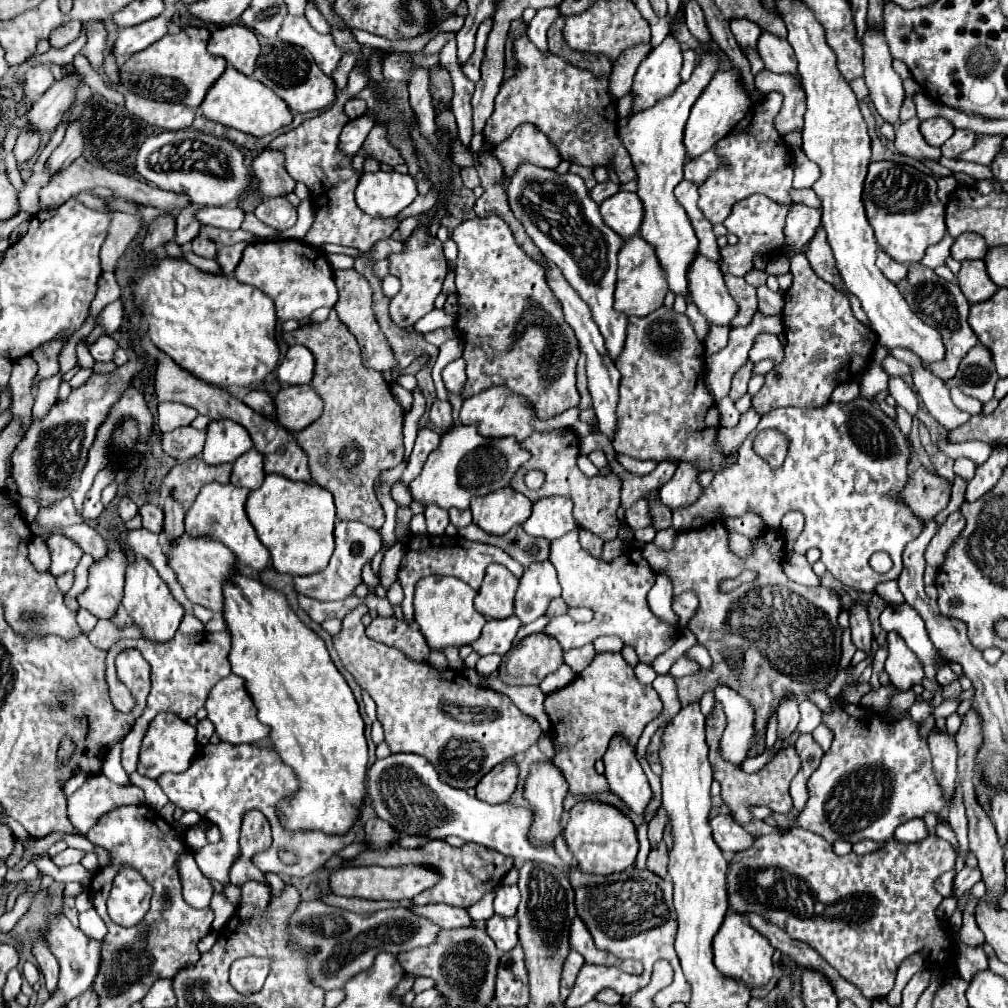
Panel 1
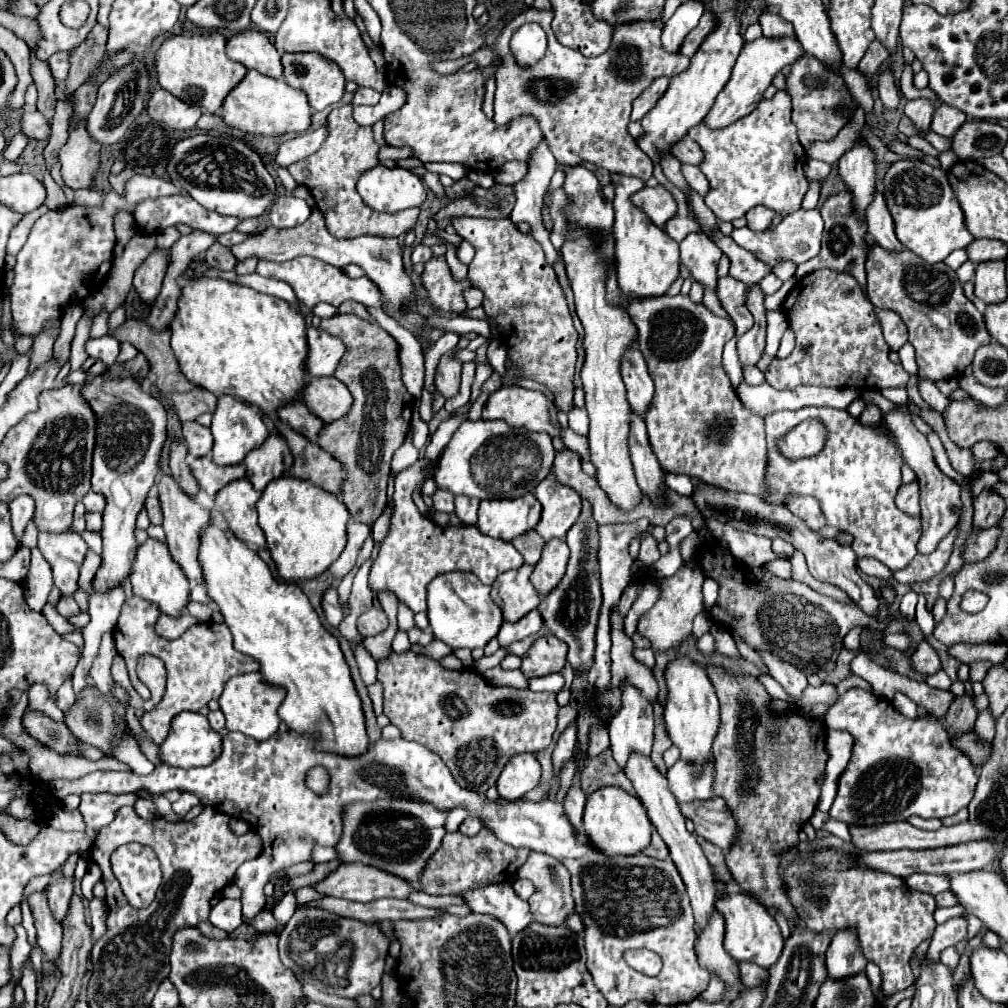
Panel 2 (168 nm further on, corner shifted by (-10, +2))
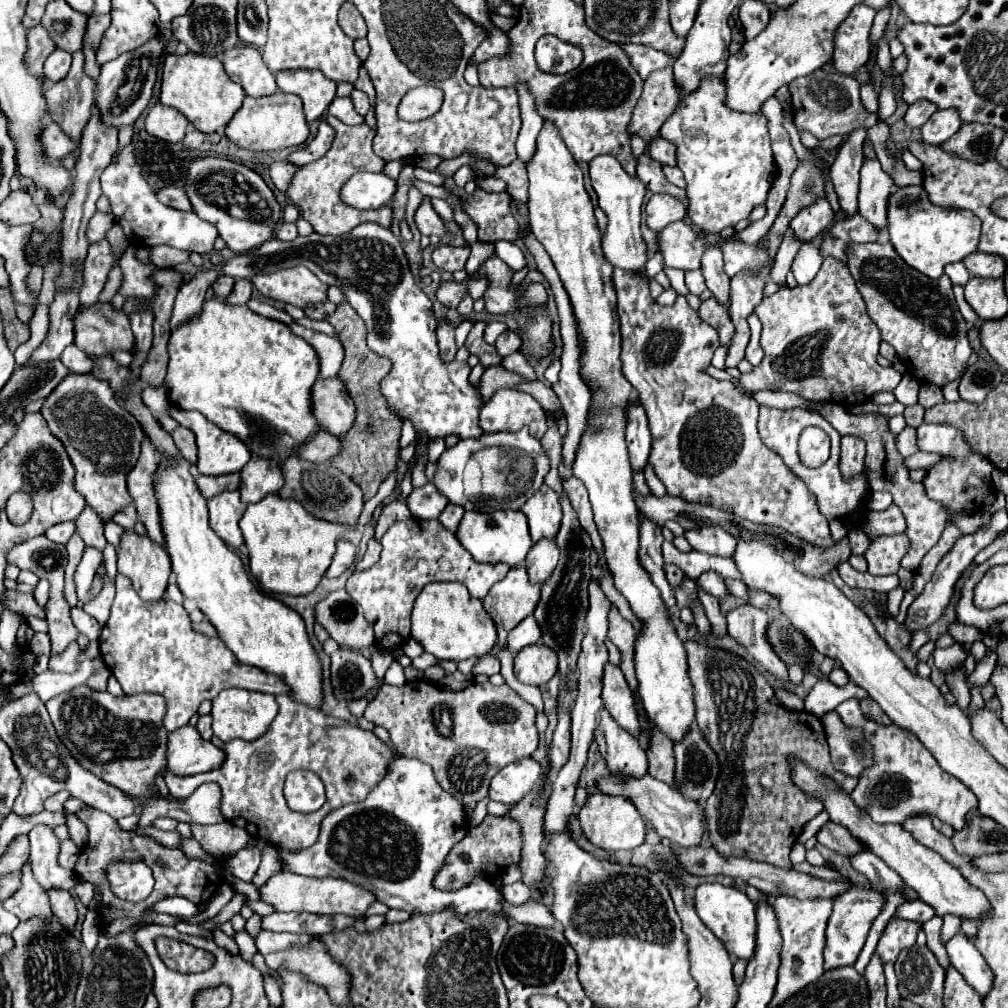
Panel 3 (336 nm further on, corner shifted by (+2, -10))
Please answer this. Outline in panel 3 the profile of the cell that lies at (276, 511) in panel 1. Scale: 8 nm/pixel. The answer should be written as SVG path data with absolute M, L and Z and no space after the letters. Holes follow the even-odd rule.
M397 470L391 472L379 486L377 494L365 502L356 526L325 524L325 520L309 516L305 508L301 508L301 504L297 504L295 500L281 500L277 494L265 496L265 500L257 504L249 504L247 512L239 520L239 528L249 550L249 570L255 576L257 584L265 592L273 594L301 596L313 592L331 564L339 534L349 528L355 530L369 523L376 507L395 489L397 474Z

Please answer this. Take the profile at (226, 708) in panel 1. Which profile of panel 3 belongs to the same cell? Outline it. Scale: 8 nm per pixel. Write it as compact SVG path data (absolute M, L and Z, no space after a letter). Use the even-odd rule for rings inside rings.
M229 688L223 690L215 700L213 700L213 732L217 738L223 742L241 738L241 740L255 740L257 736L263 736L263 732L269 728L273 718L277 716L279 706L275 702L275 696L263 694L263 692L249 692L243 688Z

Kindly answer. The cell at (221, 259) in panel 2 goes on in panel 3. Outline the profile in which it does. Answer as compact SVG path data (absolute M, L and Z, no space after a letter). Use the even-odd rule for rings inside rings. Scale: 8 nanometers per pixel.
M219 276L217 282L213 284L213 290L215 290L215 294L217 294L221 300L225 300L225 298L229 296L229 292L233 290L233 284L235 284L235 280L233 280L231 276Z

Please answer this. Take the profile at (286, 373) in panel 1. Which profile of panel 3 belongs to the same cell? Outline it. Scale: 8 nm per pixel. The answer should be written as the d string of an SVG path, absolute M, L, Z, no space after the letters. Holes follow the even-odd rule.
M291 324L291 332L303 340L307 340L317 356L319 356L319 362L321 362L321 370L319 370L319 376L321 378L333 378L337 376L339 372L339 366L343 362L343 344L333 338L333 336L327 336L327 334L321 334L321 332L315 332L311 328L305 328L301 324Z

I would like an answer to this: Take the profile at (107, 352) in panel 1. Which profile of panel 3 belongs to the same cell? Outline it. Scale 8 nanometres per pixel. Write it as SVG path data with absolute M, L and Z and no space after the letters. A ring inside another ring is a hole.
M75 344L67 346L65 352L59 356L59 360L69 368L69 372L77 372L77 374L91 372L91 368L93 368L91 358L83 350L79 350Z

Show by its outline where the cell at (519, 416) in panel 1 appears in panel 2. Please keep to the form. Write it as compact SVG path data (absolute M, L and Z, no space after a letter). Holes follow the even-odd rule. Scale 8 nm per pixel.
M501 386L499 390L495 390L489 396L489 400L487 400L485 408L483 408L483 418L489 418L489 420L501 418L509 426L513 426L513 428L527 428L527 430L533 430L533 432L545 432L549 436L559 434L563 438L565 446L577 450L577 454L585 454L585 450L589 448L589 440L585 436L579 436L579 434L575 434L569 428L563 430L559 426L559 422L557 422L557 410L555 410L553 402L543 392L539 392L539 390L527 390L527 388L521 388L521 386L517 386L517 388L505 388L505 386Z

